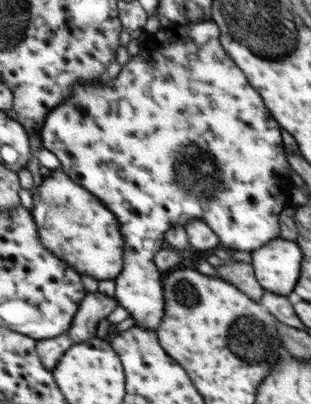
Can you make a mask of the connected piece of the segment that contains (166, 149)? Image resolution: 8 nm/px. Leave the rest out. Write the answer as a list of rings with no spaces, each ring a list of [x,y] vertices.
[[[212,20],[160,28],[156,33],[147,35],[144,45],[139,48],[139,54],[121,65],[122,69],[116,78],[109,79],[104,76],[98,80],[73,84],[69,97],[48,111],[45,123],[39,133],[43,148],[53,152],[59,158],[60,169],[68,175],[68,178],[101,200],[101,203],[112,212],[117,218],[117,222],[120,223],[120,232],[124,236],[124,266],[120,275],[114,280],[114,299],[120,306],[126,308],[130,318],[135,320],[134,326],[146,328],[146,330],[152,328],[150,332],[158,330],[158,324],[164,316],[165,304],[164,298],[162,298],[162,282],[160,282],[162,275],[156,267],[154,258],[162,246],[167,246],[164,234],[171,226],[179,224],[184,227],[187,222],[201,218],[216,233],[219,243],[225,246],[226,250],[252,253],[267,242],[279,237],[278,216],[285,209],[284,204],[291,202],[294,185],[290,174],[293,170],[288,162],[286,150],[282,146],[280,126],[278,126],[276,119],[272,118],[272,113],[268,112],[260,93],[256,92],[244,72],[232,61],[232,58],[228,57],[219,38],[219,26],[216,26]]]

